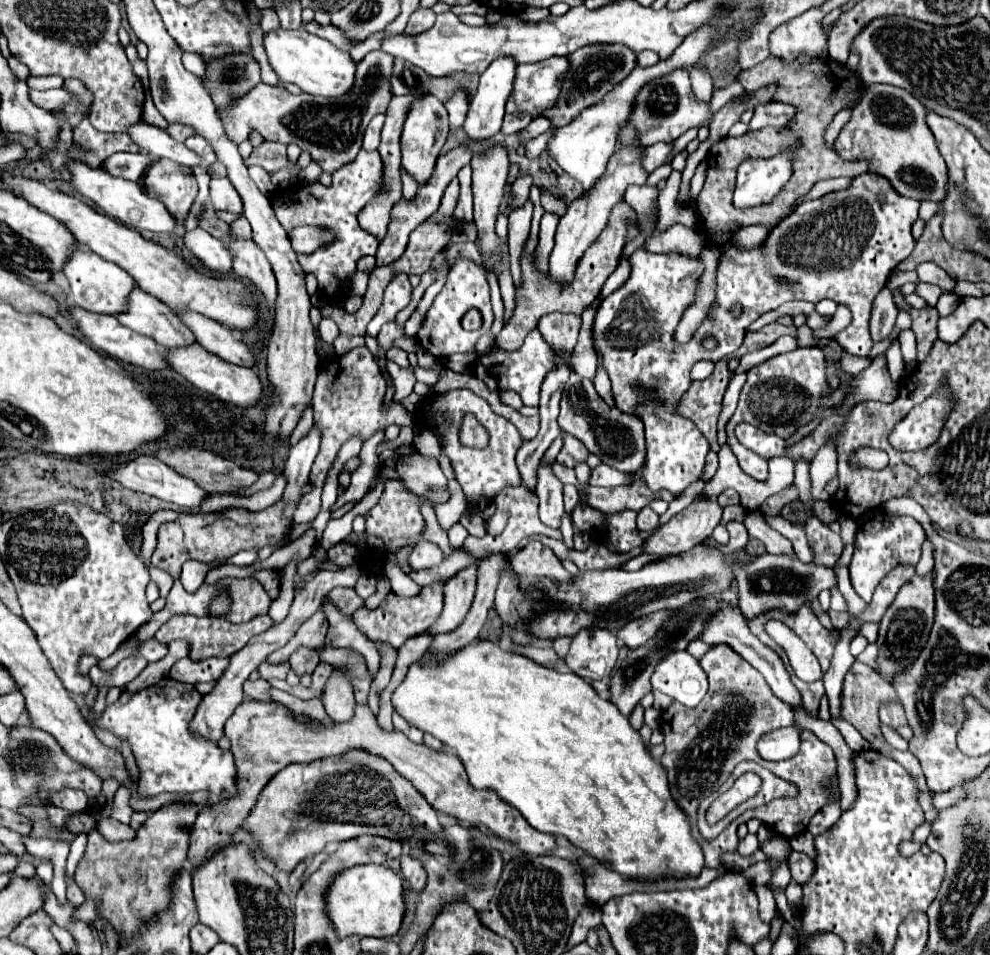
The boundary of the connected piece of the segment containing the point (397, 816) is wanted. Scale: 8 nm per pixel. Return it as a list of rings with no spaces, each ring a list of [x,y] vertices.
[[[351,751],[339,757],[315,759],[307,765],[287,765],[279,771],[259,795],[255,809],[245,819],[243,829],[251,833],[251,837],[263,845],[267,857],[271,857],[279,869],[291,873],[297,863],[305,857],[313,857],[321,853],[329,843],[341,843],[355,835],[381,835],[387,839],[395,839],[407,843],[411,849],[423,849],[429,855],[453,857],[453,845],[445,839],[443,825],[439,815],[431,805],[407,783],[385,759],[375,755],[367,755],[365,751]]]

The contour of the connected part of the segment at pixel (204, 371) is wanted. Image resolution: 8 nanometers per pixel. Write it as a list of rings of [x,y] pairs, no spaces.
[[[201,345],[199,347],[179,347],[179,351],[167,351],[167,359],[169,359],[171,369],[181,373],[189,383],[199,387],[201,391],[207,391],[207,393],[219,397],[221,401],[247,409],[247,407],[257,405],[263,399],[265,385],[261,383],[261,379],[257,377],[257,373],[253,369],[235,367],[233,363],[225,363],[217,355],[211,355],[209,351],[205,351]]]

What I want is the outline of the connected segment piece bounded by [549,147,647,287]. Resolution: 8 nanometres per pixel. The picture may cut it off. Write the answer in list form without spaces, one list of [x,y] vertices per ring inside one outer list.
[[[619,147],[613,153],[611,163],[607,163],[607,175],[603,175],[603,179],[595,185],[595,191],[591,191],[591,195],[587,195],[587,199],[583,199],[583,195],[579,199],[575,199],[569,205],[567,213],[559,219],[559,227],[555,233],[555,247],[549,257],[549,277],[559,287],[565,287],[573,281],[579,259],[583,257],[587,247],[599,237],[599,233],[607,225],[607,217],[609,217],[611,207],[615,203],[623,201],[627,187],[629,185],[645,185],[647,173],[641,167],[643,151],[645,149],[641,149],[641,147]]]

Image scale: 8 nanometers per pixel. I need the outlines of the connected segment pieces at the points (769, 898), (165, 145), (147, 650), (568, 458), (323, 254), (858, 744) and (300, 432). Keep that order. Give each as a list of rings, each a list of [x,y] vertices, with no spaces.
[[[768,885],[754,886],[754,891],[758,897],[759,915],[765,923],[771,923],[775,915],[775,899]]]
[[[139,121],[135,125],[131,125],[127,129],[127,133],[131,135],[131,139],[143,149],[143,151],[149,151],[153,157],[167,157],[179,165],[185,165],[189,169],[195,169],[195,167],[201,167],[205,169],[209,175],[213,173],[211,171],[211,163],[203,161],[195,151],[187,149],[185,143],[179,143],[179,141],[173,141],[163,129],[155,127],[155,125],[149,125],[145,121]]]
[[[153,637],[153,639],[145,641],[145,643],[137,649],[135,655],[145,655],[145,659],[147,659],[149,663],[151,663],[151,661],[159,661],[159,659],[163,659],[163,657],[167,655],[167,645],[155,641],[155,637]]]
[[[565,435],[563,447],[561,447],[559,455],[557,455],[557,461],[565,463],[567,467],[575,467],[577,461],[585,461],[585,459],[587,459],[587,453],[589,453],[589,451],[587,451],[587,447],[583,447],[581,441],[577,441],[577,439],[571,437],[571,435]]]
[[[359,151],[357,159],[353,163],[347,163],[333,175],[333,185],[327,189],[321,183],[315,185],[297,185],[289,191],[291,197],[283,197],[281,203],[273,203],[275,215],[279,223],[285,229],[299,227],[299,225],[315,225],[321,229],[331,229],[335,239],[333,243],[327,243],[319,247],[311,255],[297,255],[299,263],[305,273],[313,273],[319,281],[319,289],[327,293],[329,297],[343,295],[343,285],[347,279],[355,275],[355,263],[357,259],[365,255],[375,255],[377,251],[377,239],[373,235],[367,235],[357,223],[357,213],[381,191],[383,181],[383,163],[379,159],[379,153],[373,151]]]
[[[831,717],[831,723],[843,733],[847,745],[853,749],[853,751],[863,751],[863,749],[869,749],[869,743],[859,735],[859,731],[855,731],[853,727],[849,727],[845,721],[839,721],[835,717]]]
[[[307,405],[305,407],[305,411],[303,411],[303,415],[299,417],[299,423],[297,423],[297,427],[295,427],[295,431],[291,433],[291,445],[295,443],[295,439],[299,439],[299,437],[303,437],[309,429],[313,427],[313,407],[311,405]]]

